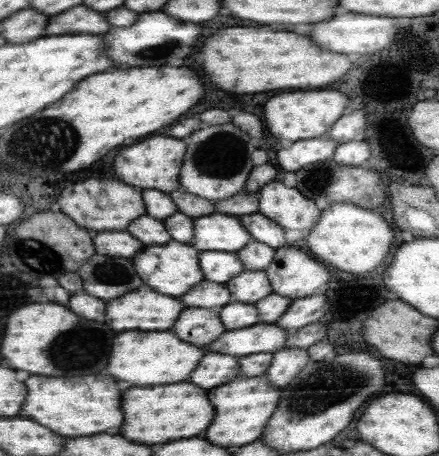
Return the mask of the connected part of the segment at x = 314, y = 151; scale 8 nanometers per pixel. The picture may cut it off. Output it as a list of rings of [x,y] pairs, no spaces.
[[[328,136],[297,140],[282,144],[276,151],[276,164],[284,172],[296,172],[303,166],[332,158],[338,142]]]

